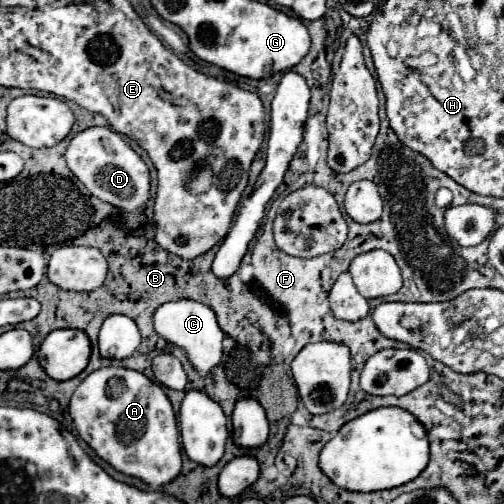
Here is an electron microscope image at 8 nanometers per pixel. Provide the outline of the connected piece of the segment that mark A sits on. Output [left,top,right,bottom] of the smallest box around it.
[70,368,182,488]

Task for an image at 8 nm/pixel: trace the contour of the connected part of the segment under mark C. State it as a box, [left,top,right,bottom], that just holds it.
[154,298,224,376]

